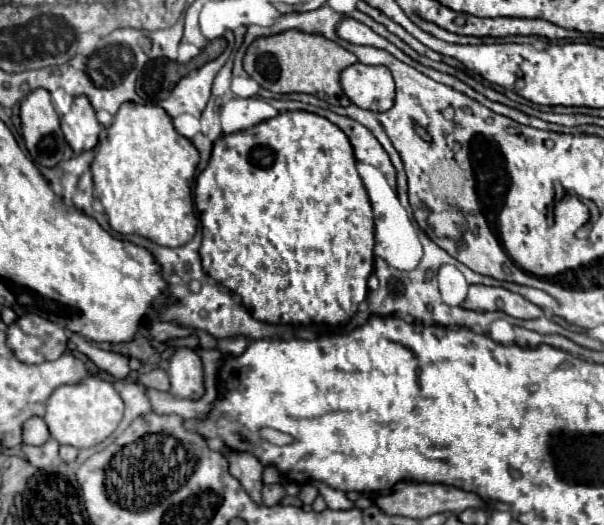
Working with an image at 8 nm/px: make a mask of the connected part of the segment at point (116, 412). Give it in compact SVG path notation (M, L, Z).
M87 377L75 385L63 385L55 389L47 401L47 413L43 419L51 431L51 437L61 445L87 449L105 441L117 429L123 419L123 401L109 381Z

